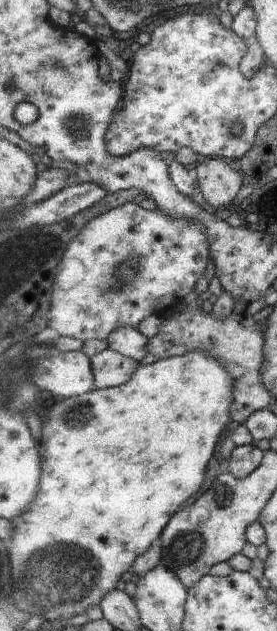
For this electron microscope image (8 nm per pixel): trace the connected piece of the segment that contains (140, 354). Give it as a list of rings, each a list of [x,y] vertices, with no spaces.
[[[122,326],[110,336],[108,341],[110,348],[138,360],[140,364],[144,364],[144,360],[150,354],[148,350],[150,338],[134,326]]]

